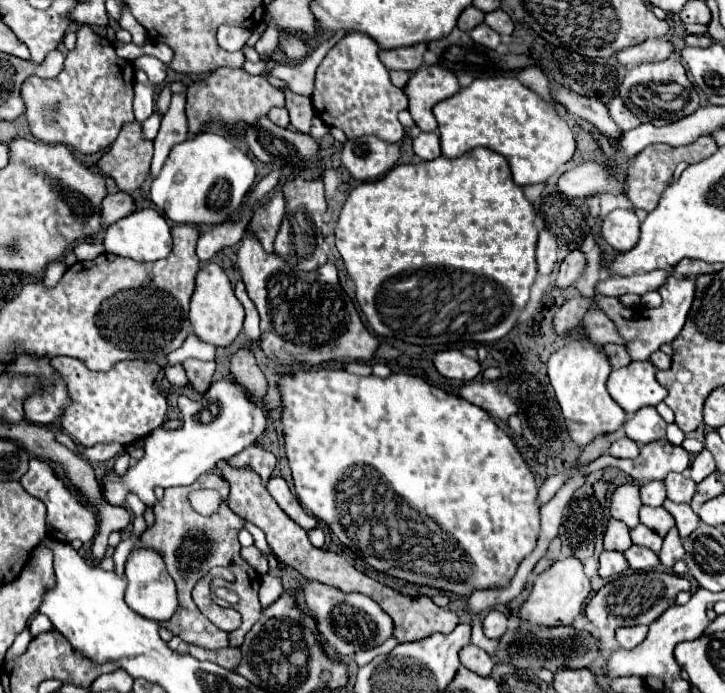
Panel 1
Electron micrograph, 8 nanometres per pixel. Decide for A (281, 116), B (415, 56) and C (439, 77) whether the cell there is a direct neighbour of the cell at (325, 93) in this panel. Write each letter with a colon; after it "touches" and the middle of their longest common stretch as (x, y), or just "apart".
A: apart
B: touches (382, 61)
C: touches (407, 98)

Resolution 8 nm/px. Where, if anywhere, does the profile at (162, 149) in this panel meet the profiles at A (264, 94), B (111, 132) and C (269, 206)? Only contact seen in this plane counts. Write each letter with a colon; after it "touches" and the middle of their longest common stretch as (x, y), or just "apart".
A: touches (185, 115)
B: apart
C: apart

